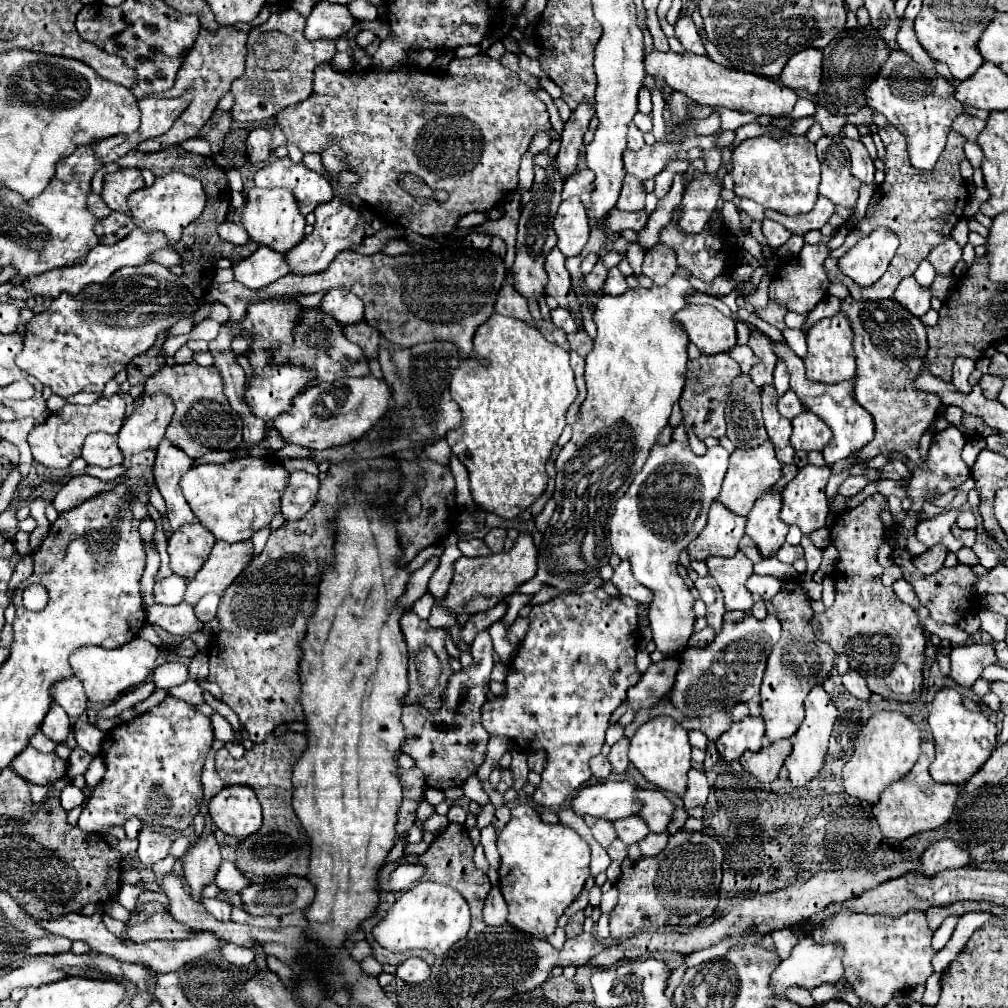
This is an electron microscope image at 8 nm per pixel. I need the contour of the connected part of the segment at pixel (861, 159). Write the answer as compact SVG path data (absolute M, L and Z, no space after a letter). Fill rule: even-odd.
M842 138L844 146L850 152L850 160L852 160L852 174L866 184L874 182L874 164L872 158L868 154L868 150L864 148L864 144L860 140L850 140L850 138Z

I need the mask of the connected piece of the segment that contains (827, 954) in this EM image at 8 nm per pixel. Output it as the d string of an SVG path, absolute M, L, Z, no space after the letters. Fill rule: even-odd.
M810 936L798 940L796 948L792 950L792 956L788 960L782 960L778 968L772 972L772 982L770 988L778 994L784 996L788 986L802 986L806 990L812 990L824 982L844 982L844 968L842 968L842 946L840 944L816 944Z

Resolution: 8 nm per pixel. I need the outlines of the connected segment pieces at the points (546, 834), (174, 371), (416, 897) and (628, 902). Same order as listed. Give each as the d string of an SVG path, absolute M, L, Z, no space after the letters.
M518 804L512 808L510 822L502 828L498 840L496 840L502 864L500 864L500 890L508 905L508 924L524 934L530 934L534 938L546 940L556 930L558 918L564 914L564 910L572 904L572 900L582 892L582 886L586 878L590 876L590 848L588 844L568 826L564 824L546 824L542 822L540 814L526 804Z
M194 360L188 364L162 366L156 374L146 380L144 392L168 392L174 398L176 412L172 424L168 426L166 438L186 452L190 458L198 458L206 452L216 450L234 450L242 442L242 420L230 408L228 398L224 396L224 382L216 366L200 366Z
M416 882L394 902L386 918L374 928L374 938L382 948L390 952L406 952L422 948L432 952L434 956L442 956L454 946L454 942L462 940L468 934L468 930L470 930L468 904L460 892L442 884Z
M680 830L672 834L664 852L656 854L654 858L646 858L646 856L640 858L628 874L620 874L620 878L616 880L616 886L620 888L620 896L618 896L618 904L610 912L610 936L626 938L630 934L638 934L642 930L660 928L660 926L692 926L712 916L718 906L722 860L724 860L722 846L712 836L706 836L704 832L688 832L688 830Z

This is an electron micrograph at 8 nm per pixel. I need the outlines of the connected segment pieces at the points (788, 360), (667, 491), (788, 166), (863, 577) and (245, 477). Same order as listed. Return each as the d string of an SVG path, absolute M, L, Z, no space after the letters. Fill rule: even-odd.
M772 340L772 350L776 354L778 360L782 360L790 372L790 388L798 394L798 398L802 400L802 404L806 404L812 412L816 412L834 432L832 444L828 444L828 448L822 452L826 464L834 464L838 460L844 460L846 456L850 456L852 452L860 450L862 446L866 446L872 438L872 416L868 416L868 412L864 412L864 408L860 408L860 404L854 398L854 380L848 382L838 382L838 384L816 384L806 380L806 370L804 370L804 362L802 358L798 358L788 344L784 342L774 342Z
M672 440L666 446L656 444L640 474L636 474L626 494L616 502L616 512L610 520L610 542L614 552L622 560L628 560L632 564L632 572L636 580L654 592L654 602L650 604L650 616L648 616L650 628L654 634L656 648L670 658L688 648L688 640L694 634L694 622L696 622L694 596L690 594L690 588L684 582L684 578L678 574L678 556L706 526L710 504L720 494L724 472L728 468L728 458L730 454L720 446L708 450L704 456L696 456L688 444L676 440Z
M758 136L744 140L732 152L732 164L736 196L750 198L764 208L772 208L788 216L806 214L814 208L818 198L820 162L816 158L814 144L804 136Z
M874 494L860 506L836 516L830 540L838 550L838 562L834 568L836 578L836 602L812 620L818 640L830 644L836 654L846 654L850 666L866 680L870 692L880 694L886 700L916 702L922 694L922 666L926 638L920 628L914 608L900 602L892 588L886 588L880 580L882 568L878 564L878 544L886 536L886 528L880 520L884 496Z
M248 456L224 464L196 466L180 478L180 488L196 518L216 540L242 542L270 524L272 516L280 510L280 492L284 490L286 480L288 472L276 456Z

